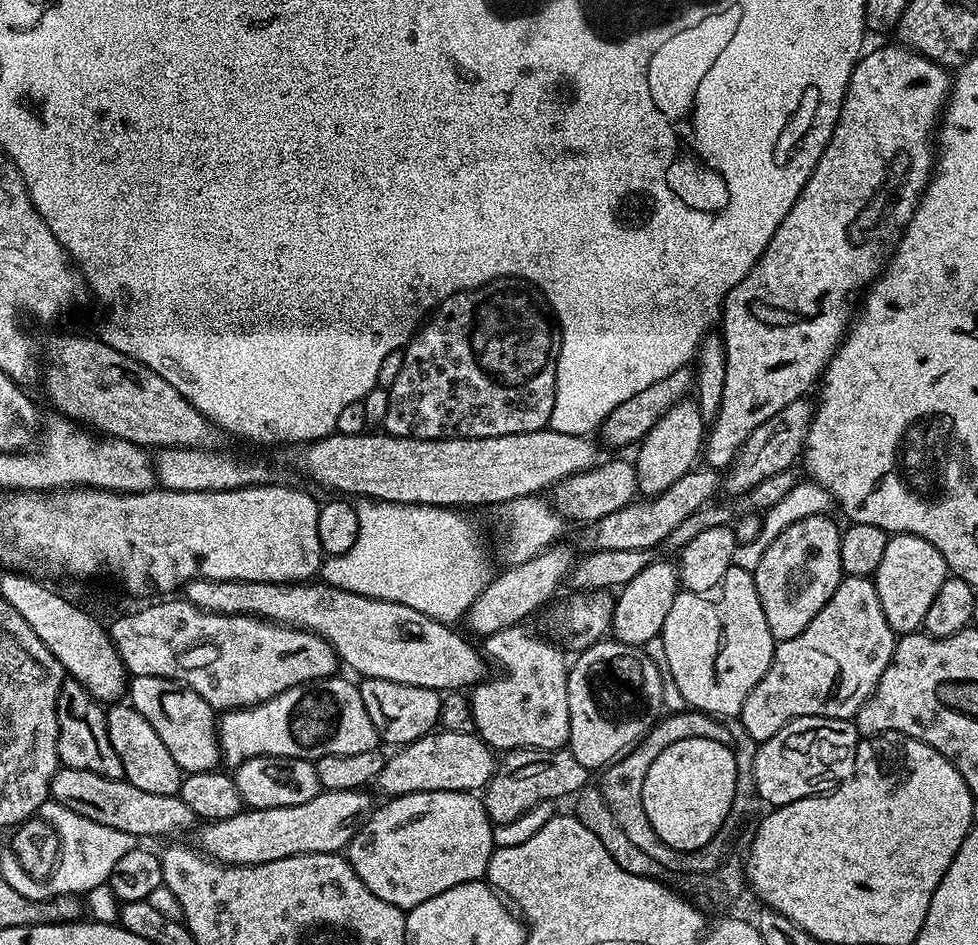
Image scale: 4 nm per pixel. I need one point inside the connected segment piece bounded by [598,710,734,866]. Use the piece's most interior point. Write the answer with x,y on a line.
621,786

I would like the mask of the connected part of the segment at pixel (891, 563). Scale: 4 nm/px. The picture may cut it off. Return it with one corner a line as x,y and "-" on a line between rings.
892,534
886,542
886,551
878,565
874,583
878,590
878,600
882,602
882,612
892,631
897,634
915,632
923,625
930,602
942,590
942,582
948,580
950,573
942,554
914,534

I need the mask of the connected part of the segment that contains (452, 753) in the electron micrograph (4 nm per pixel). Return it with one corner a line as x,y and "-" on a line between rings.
433,730
412,744
397,747
393,756
384,762
382,774
374,781
375,787
385,792
385,797
405,796
415,792
470,792
479,793
488,787
496,773
498,763
493,749
489,748
475,732
454,734

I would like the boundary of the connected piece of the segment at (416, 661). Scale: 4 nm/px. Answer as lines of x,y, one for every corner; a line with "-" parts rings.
190,580
183,585
182,596
207,612
260,616
263,620
273,620
274,623
285,624
288,628
316,632
333,648
337,657
343,663
345,660
360,678
386,678
390,682
437,690
468,690
481,683
486,676
486,660
481,649
477,645
475,648
470,641
463,640
455,632
455,627
438,622
426,614
418,614
418,610
410,606
366,598
362,594
338,590
323,582
267,584
245,580

